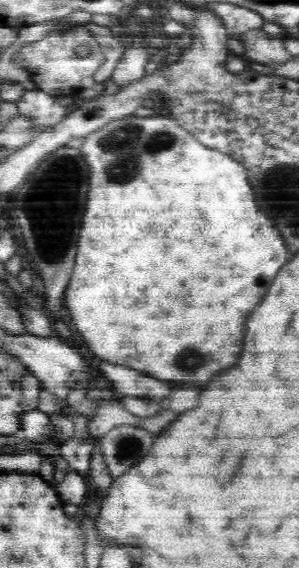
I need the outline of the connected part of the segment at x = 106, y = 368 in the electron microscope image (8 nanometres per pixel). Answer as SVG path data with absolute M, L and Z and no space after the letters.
M102 361L94 364L97 364L99 373L109 381L110 386L121 398L127 396L160 402L173 392L172 389L178 389L178 383L144 377L140 371L132 371L128 367Z

